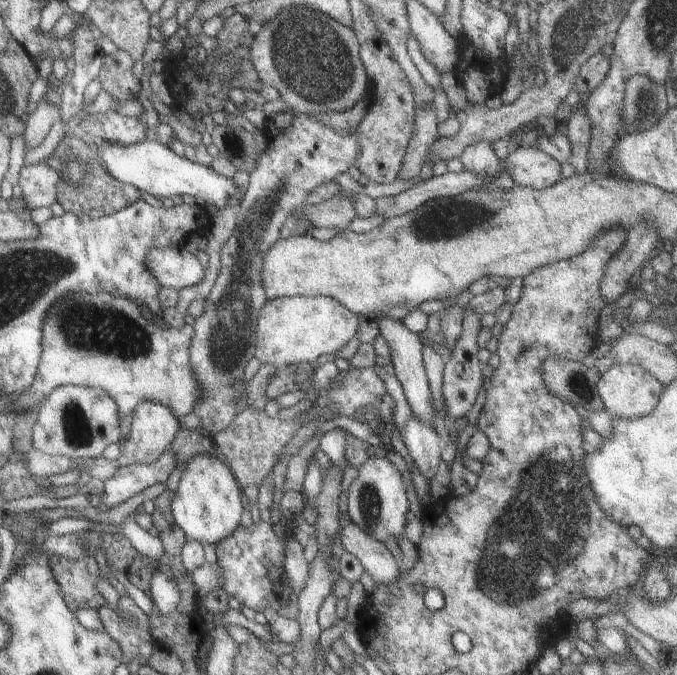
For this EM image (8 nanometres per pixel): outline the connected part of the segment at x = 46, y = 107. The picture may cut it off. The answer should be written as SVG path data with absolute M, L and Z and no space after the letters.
M42 98L34 112L25 120L25 131L23 132L26 153L32 148L39 146L46 138L50 128L60 121L60 108L54 104L48 104L46 98Z

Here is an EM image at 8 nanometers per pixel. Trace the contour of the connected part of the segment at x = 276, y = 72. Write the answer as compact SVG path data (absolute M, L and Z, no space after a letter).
M308 6L280 10L270 22L257 24L250 46L250 62L264 85L278 90L289 108L300 114L350 110L368 86L368 76L359 54L359 42L349 28Z

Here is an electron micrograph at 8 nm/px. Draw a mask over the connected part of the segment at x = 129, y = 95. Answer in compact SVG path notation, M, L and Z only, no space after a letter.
M118 49L112 55L103 55L103 63L97 78L100 90L108 92L116 102L138 99L141 93L139 76L132 72L135 60L128 52Z

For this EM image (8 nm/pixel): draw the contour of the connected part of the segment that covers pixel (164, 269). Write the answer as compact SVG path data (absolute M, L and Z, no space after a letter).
M184 246L148 248L144 266L160 286L175 289L202 282L206 270Z

